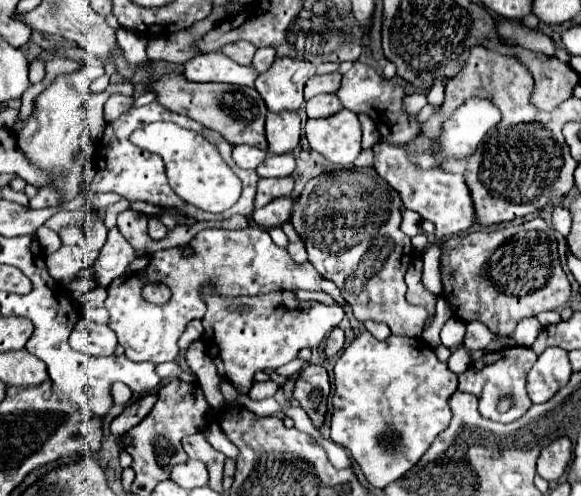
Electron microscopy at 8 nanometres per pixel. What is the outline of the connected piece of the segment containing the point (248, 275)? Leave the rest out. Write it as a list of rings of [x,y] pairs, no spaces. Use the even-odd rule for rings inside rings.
[[[246,227],[246,229],[238,229],[238,231],[226,231],[226,229],[204,229],[200,231],[190,245],[194,247],[194,257],[182,257],[178,247],[176,249],[164,249],[164,251],[156,251],[152,255],[140,257],[136,259],[122,277],[114,279],[110,283],[110,295],[106,297],[106,309],[110,311],[110,327],[116,331],[118,335],[118,343],[124,347],[124,355],[132,361],[152,361],[152,363],[164,363],[164,361],[174,361],[178,355],[178,337],[184,333],[186,325],[192,319],[202,319],[206,313],[206,301],[204,301],[204,289],[212,287],[216,295],[224,295],[224,297],[238,297],[238,295],[262,295],[262,293],[270,293],[270,291],[278,291],[278,289],[308,289],[308,291],[324,291],[330,297],[334,297],[334,301],[338,305],[344,305],[344,299],[340,299],[340,291],[338,287],[334,287],[334,283],[330,283],[328,279],[324,279],[322,275],[318,275],[318,271],[310,265],[298,265],[290,259],[286,249],[280,249],[272,243],[268,231],[262,231],[260,227]],[[150,283],[164,283],[170,291],[172,297],[166,303],[150,303],[144,301],[142,297],[142,287],[150,285]]]

